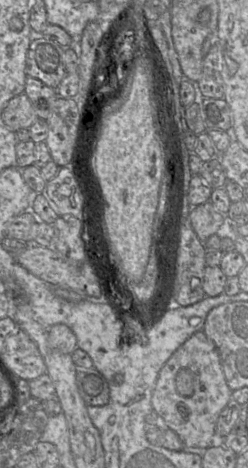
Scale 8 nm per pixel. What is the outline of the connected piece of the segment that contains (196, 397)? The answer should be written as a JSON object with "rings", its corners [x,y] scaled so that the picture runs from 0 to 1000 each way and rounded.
{"rings":[[[819,705],[786,709],[673,769],[613,840],[613,874],[698,919],[746,955],[835,959],[867,940],[871,902],[931,853],[883,752]]]}

